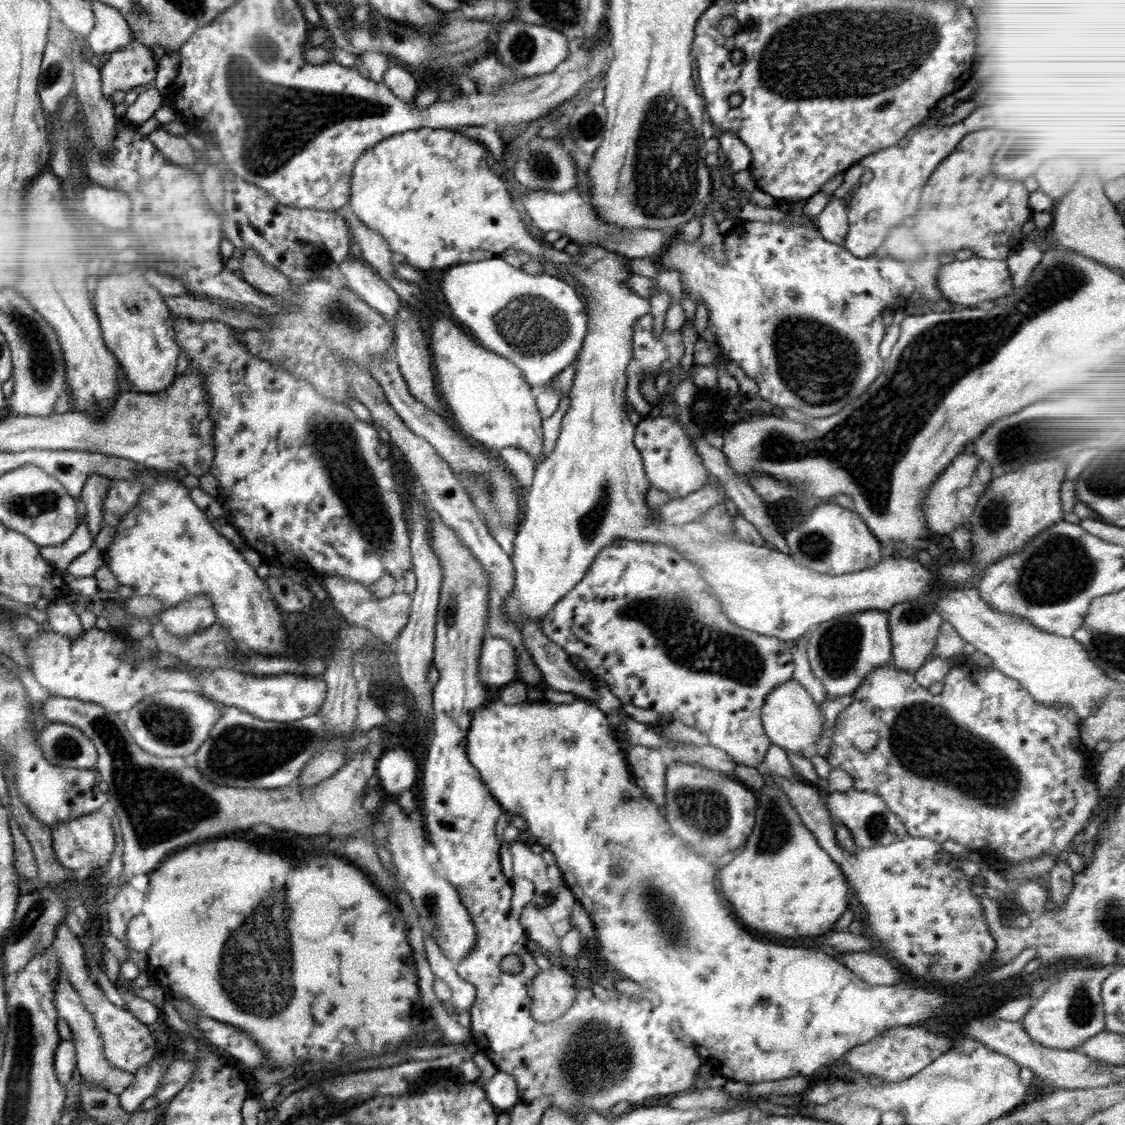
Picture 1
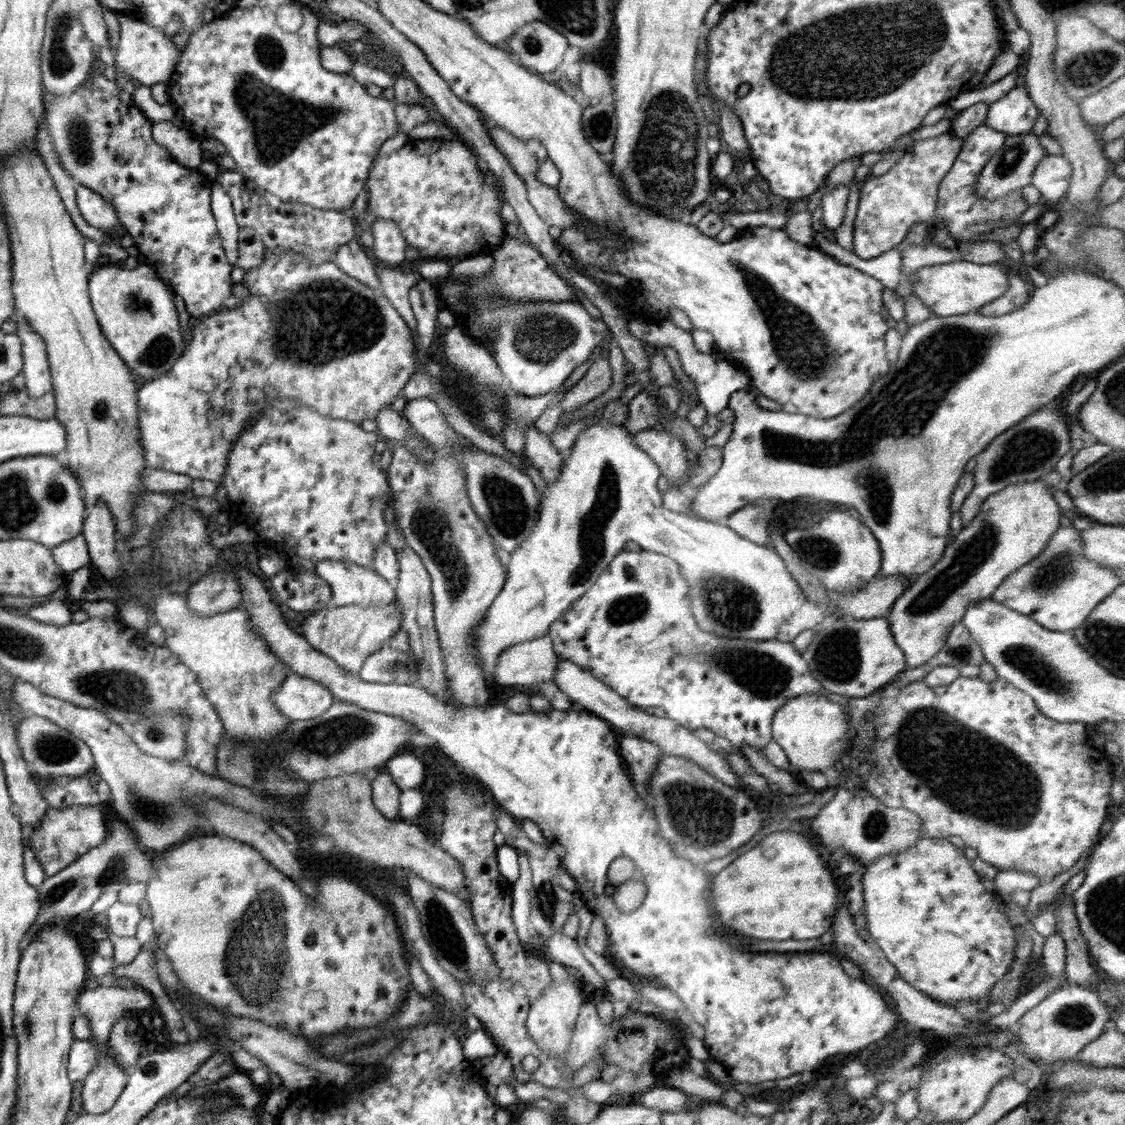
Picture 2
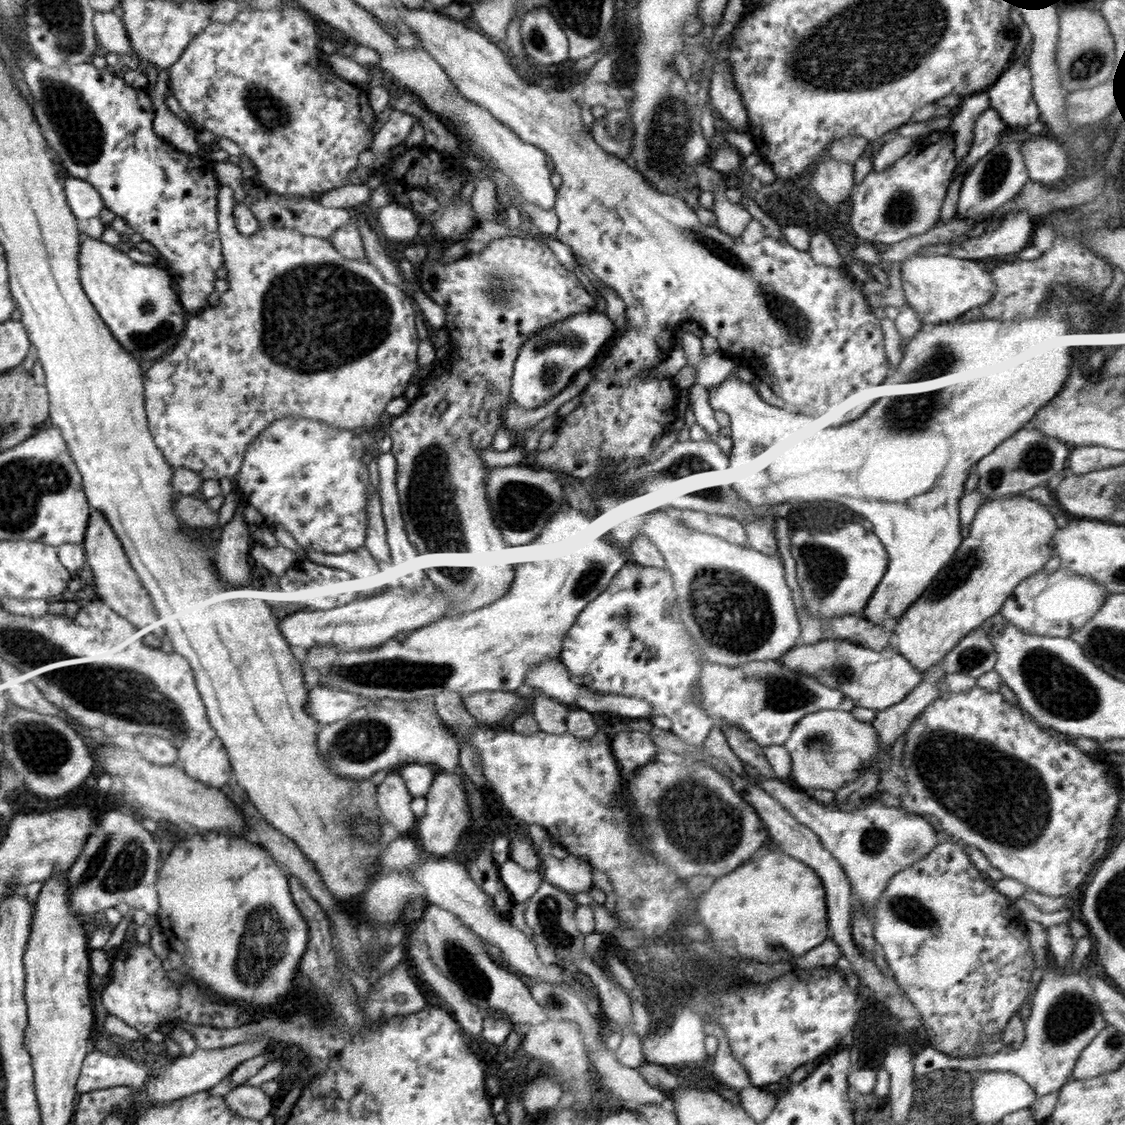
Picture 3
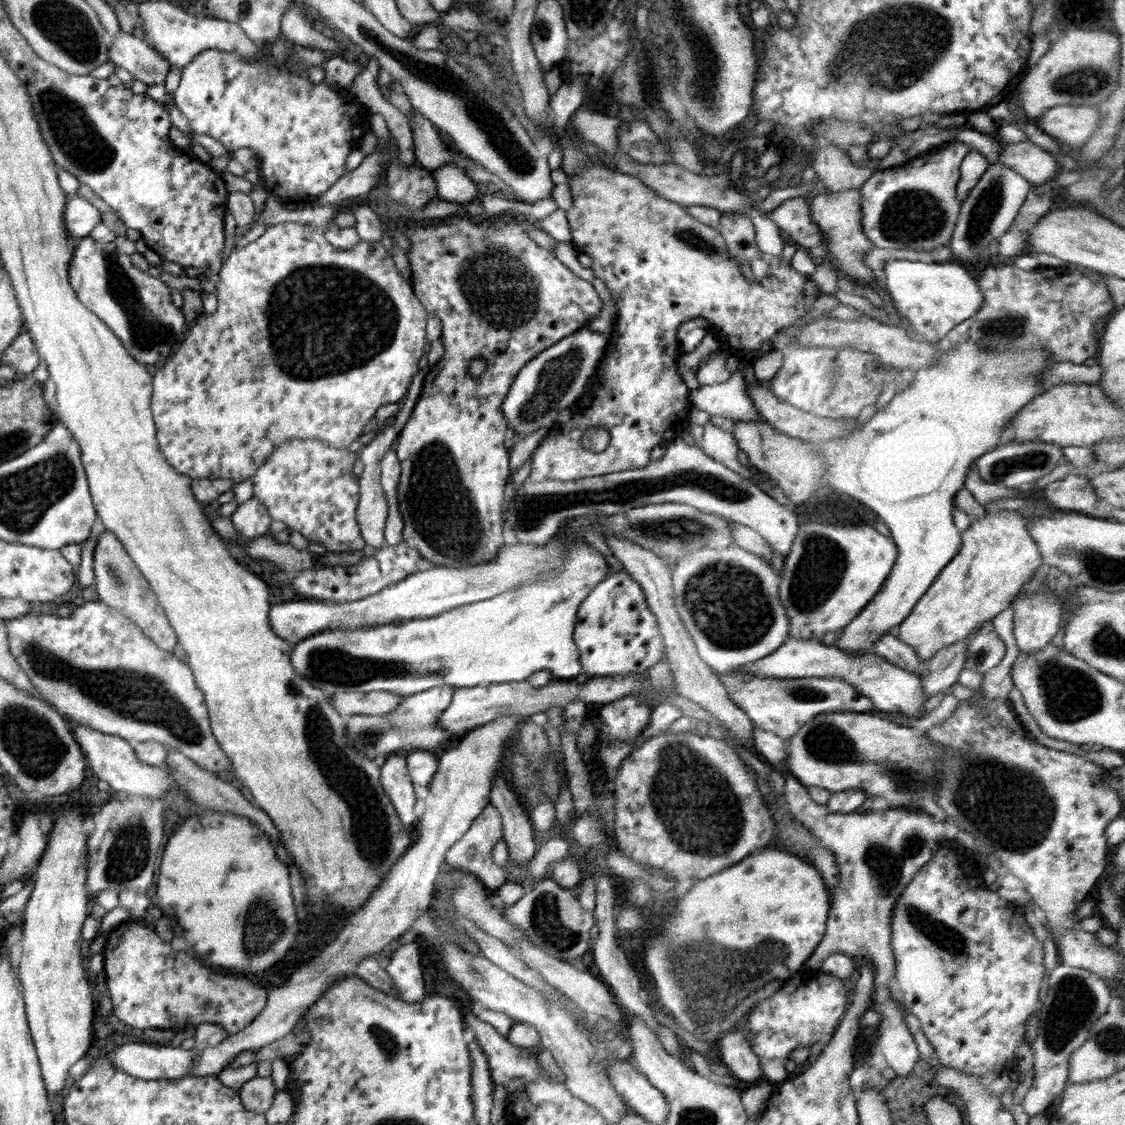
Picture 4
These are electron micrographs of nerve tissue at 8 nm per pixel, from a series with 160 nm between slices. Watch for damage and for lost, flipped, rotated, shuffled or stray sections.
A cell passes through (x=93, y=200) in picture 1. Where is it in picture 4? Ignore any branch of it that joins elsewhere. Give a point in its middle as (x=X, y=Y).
(x=81, y=218)

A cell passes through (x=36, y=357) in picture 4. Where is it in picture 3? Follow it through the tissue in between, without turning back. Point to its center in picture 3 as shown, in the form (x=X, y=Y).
(x=7, y=345)

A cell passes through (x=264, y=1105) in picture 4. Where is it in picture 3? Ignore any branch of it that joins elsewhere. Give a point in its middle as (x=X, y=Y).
(x=249, y=1102)

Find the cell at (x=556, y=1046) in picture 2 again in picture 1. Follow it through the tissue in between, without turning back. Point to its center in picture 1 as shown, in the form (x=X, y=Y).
(x=553, y=991)

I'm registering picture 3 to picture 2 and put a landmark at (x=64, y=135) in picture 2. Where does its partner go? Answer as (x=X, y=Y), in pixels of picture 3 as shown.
(x=60, y=122)

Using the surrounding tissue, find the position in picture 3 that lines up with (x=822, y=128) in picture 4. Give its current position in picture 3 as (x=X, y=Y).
(x=820, y=122)

